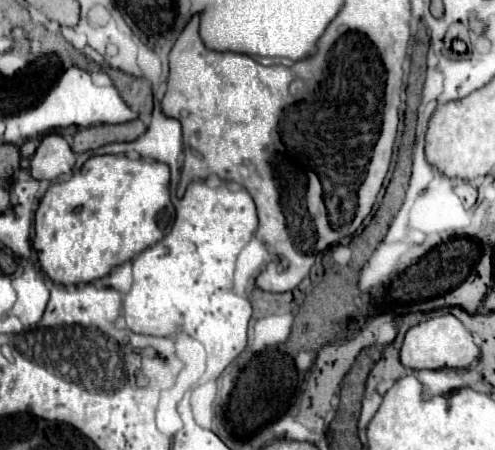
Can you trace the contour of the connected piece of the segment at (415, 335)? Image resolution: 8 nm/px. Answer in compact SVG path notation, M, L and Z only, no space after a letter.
M445 314L413 326L405 334L401 348L401 364L413 370L439 370L439 368L467 368L479 358L479 346L471 332L453 316Z

